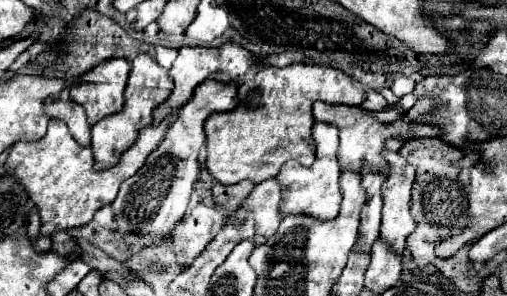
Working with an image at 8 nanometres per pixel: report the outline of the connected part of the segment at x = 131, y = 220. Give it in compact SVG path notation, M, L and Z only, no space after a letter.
M212 79L200 83L196 87L194 95L190 97L190 101L180 107L178 117L170 125L164 141L148 155L146 163L130 179L126 179L120 185L118 197L112 201L112 209L114 209L114 215L116 215L118 231L120 233L138 233L142 237L142 245L140 247L130 247L132 253L142 249L144 245L160 245L162 239L170 235L172 227L186 215L186 209L188 209L188 203L190 203L190 195L192 195L194 183L198 181L198 173L200 173L198 155L200 155L200 149L206 143L206 135L202 131L202 125L204 125L204 121L208 119L210 113L232 111L232 107L236 105L236 93L238 93L238 83L218 83L218 81L212 81Z

